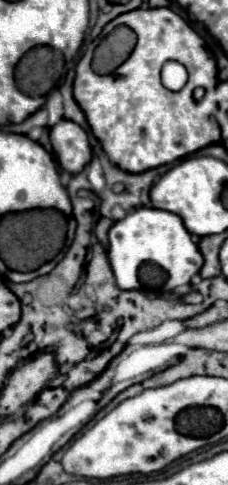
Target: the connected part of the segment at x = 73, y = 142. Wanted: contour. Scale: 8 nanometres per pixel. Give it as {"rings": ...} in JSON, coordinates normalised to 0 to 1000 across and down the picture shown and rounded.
{"rings":[[[263,247],[219,268],[219,297],[272,351],[342,359],[395,334],[404,313],[377,272],[316,247]]]}

